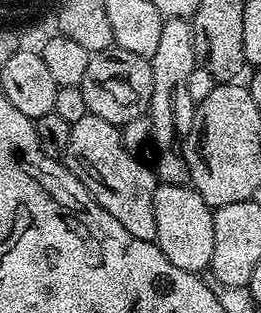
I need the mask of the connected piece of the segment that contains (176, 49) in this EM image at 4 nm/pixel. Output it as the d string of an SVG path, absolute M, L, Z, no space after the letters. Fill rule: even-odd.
M168 18L161 29L161 37L157 44L157 53L150 59L153 69L153 89L151 90L151 138L153 147L159 153L159 160L153 163L158 178L164 183L188 182L187 160L181 149L169 149L173 129L181 137L191 131L191 122L195 116L195 104L189 97L189 73L197 65L195 46L193 45L193 29L185 19Z

